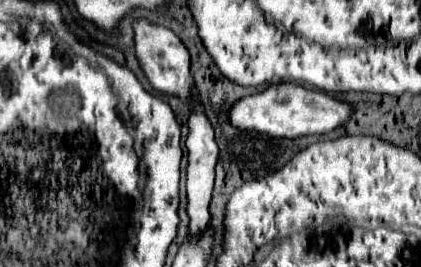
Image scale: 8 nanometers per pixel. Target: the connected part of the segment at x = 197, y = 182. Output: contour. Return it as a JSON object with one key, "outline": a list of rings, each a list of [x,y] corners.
{"outline":[[[196,101],[190,105],[192,109],[192,115],[188,119],[188,125],[190,125],[190,135],[188,135],[188,151],[190,151],[190,157],[188,157],[188,181],[186,181],[186,189],[188,189],[188,215],[190,215],[190,227],[188,227],[188,239],[192,235],[198,235],[206,223],[210,221],[210,211],[208,211],[208,205],[210,205],[210,195],[212,195],[212,185],[214,185],[214,165],[216,165],[216,159],[218,159],[218,147],[216,147],[216,141],[214,141],[214,131],[208,123],[208,119],[204,117],[204,111],[202,111],[202,105]]]}

